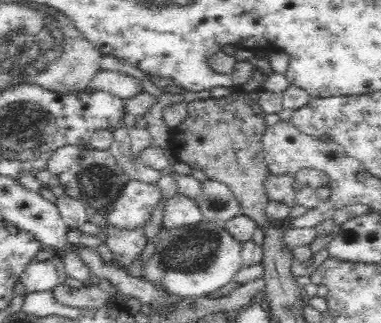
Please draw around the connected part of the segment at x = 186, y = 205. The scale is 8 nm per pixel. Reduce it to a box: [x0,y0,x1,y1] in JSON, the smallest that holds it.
[163,193,204,230]

